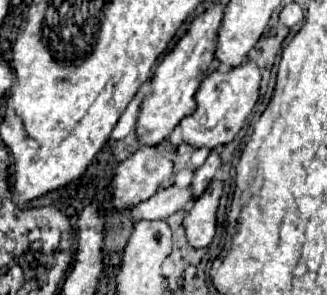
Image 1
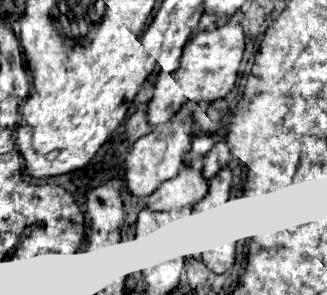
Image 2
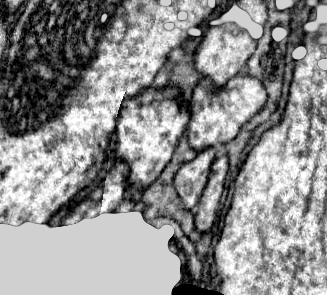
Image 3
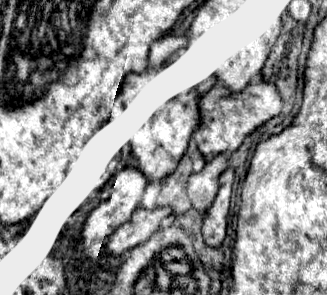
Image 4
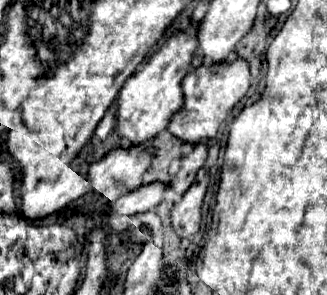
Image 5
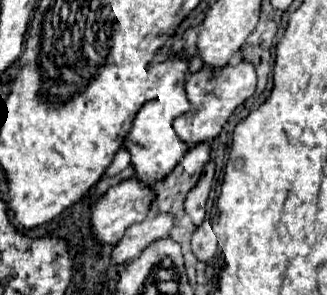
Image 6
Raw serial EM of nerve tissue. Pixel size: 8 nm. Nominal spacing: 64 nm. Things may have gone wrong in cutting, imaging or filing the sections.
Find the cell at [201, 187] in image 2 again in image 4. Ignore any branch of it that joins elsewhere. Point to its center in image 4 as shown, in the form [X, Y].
[145, 222]

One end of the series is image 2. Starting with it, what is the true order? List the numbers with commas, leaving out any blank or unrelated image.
2, 1, 5, 6, 4, 3

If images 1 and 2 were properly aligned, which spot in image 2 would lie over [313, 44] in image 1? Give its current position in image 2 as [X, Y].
[299, 19]

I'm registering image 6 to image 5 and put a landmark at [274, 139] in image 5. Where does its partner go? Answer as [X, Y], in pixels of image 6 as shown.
[279, 135]

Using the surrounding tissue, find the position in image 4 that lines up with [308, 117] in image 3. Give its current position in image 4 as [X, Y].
[320, 131]

